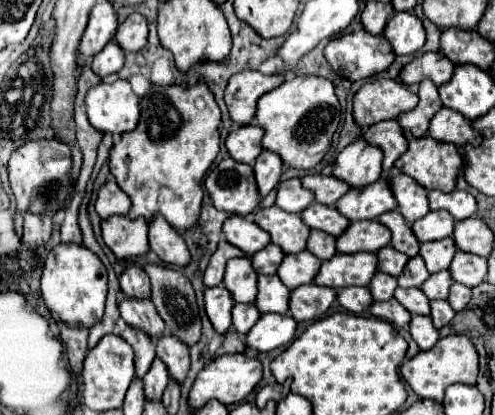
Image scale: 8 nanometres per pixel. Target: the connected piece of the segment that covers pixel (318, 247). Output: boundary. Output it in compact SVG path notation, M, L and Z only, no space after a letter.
M311 230L311 236L307 240L307 250L311 254L315 254L319 260L327 260L327 258L333 258L337 254L337 238L327 234L327 232L321 232L321 230Z

